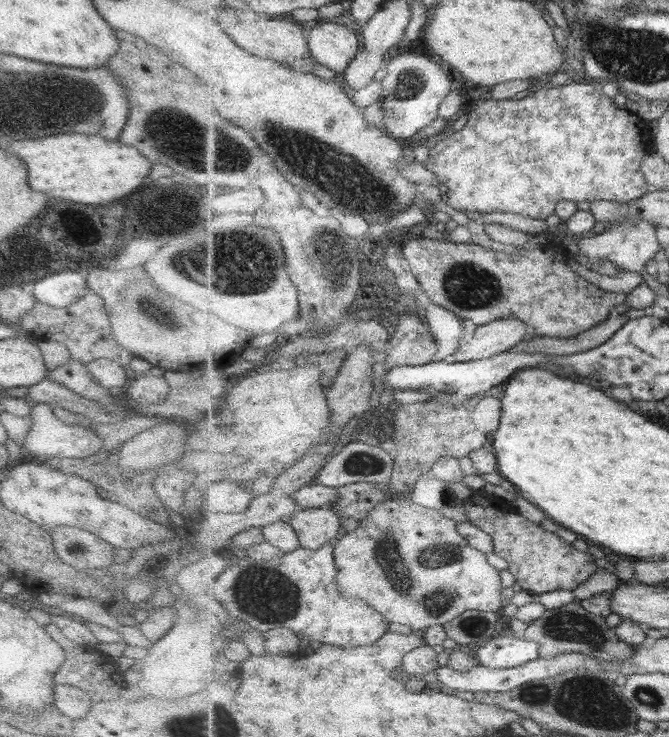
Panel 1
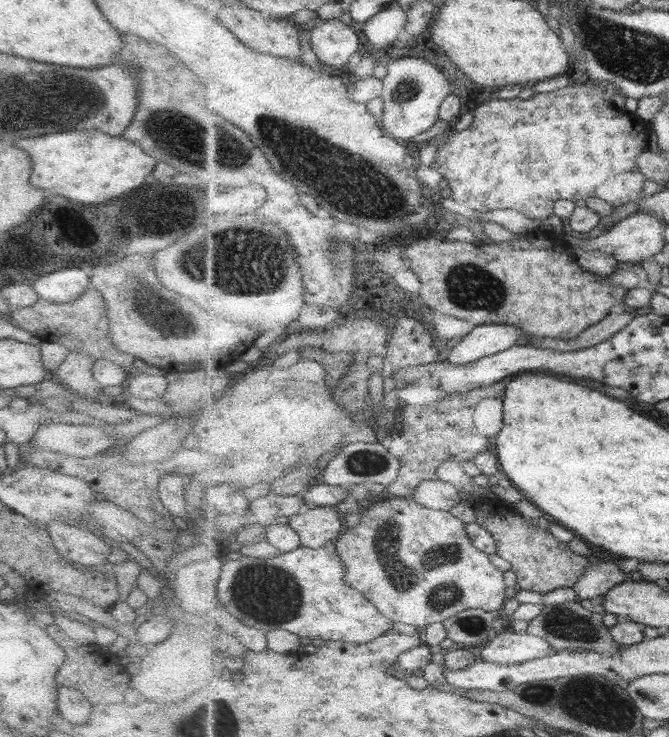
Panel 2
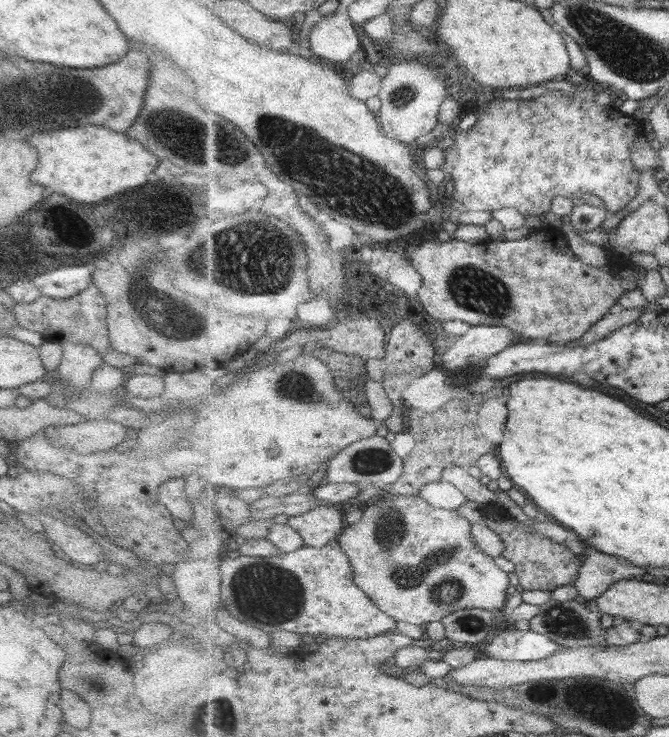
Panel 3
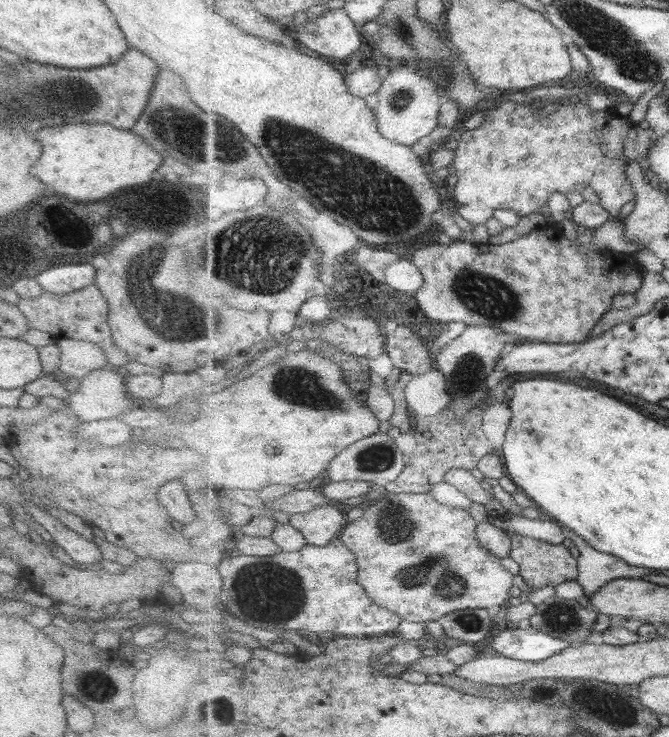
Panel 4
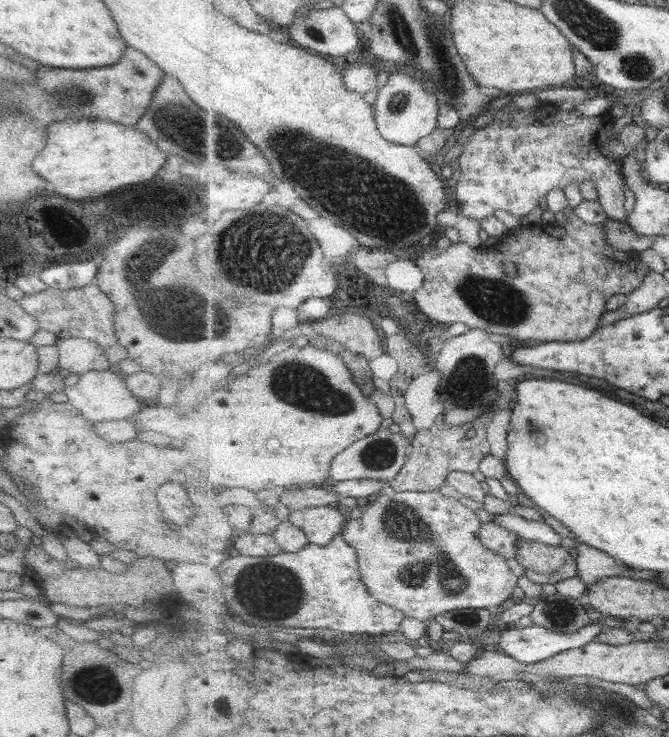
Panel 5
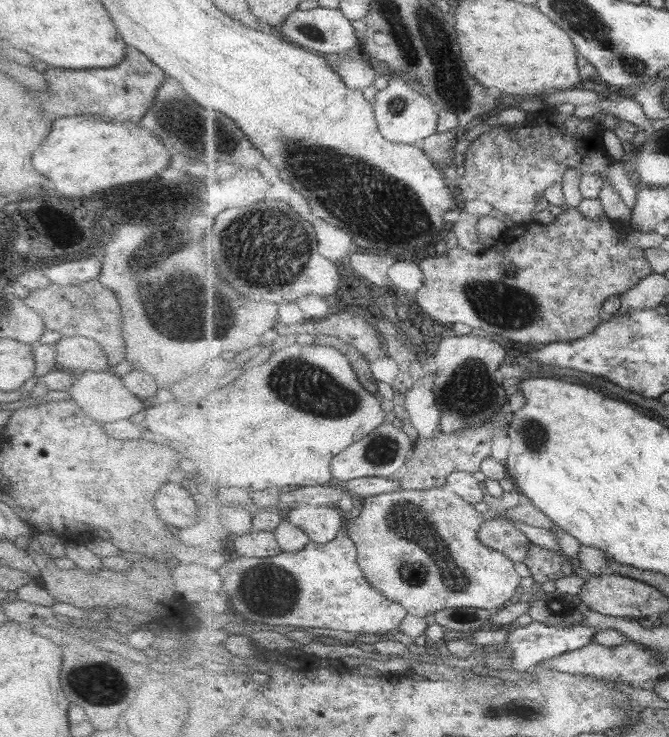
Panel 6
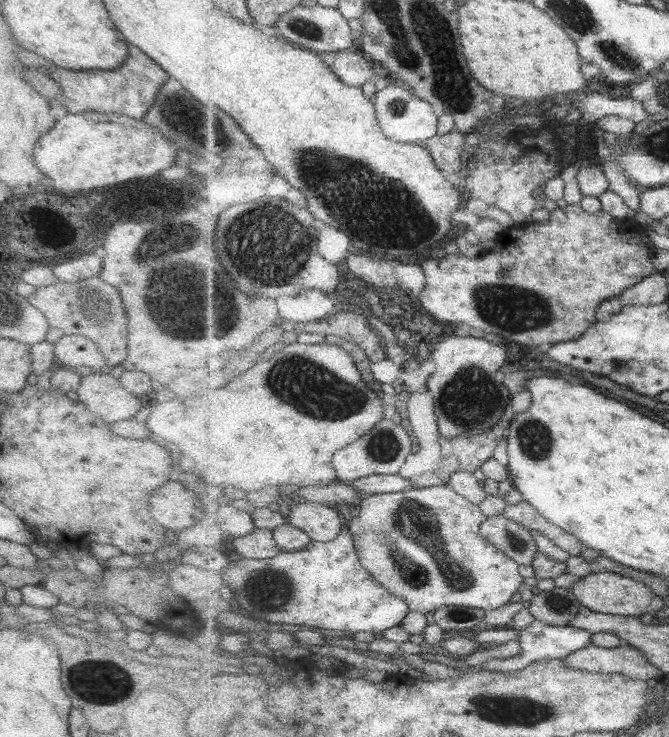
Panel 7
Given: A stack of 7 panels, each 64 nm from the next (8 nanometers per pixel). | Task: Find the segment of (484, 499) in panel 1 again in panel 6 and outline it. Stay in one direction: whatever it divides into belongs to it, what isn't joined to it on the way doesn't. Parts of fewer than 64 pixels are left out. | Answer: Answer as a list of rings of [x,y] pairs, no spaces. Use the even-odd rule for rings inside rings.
[[[529,544],[528,560],[524,563],[535,582],[557,582],[560,578],[573,576],[572,560],[565,552],[547,550],[537,544]]]

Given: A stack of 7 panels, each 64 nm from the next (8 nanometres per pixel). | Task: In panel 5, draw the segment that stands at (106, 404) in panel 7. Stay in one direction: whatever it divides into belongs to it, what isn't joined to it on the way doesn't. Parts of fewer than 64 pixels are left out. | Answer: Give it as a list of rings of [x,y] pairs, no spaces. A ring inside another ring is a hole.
[[[114,368],[108,370],[88,370],[80,374],[77,383],[63,389],[69,404],[91,424],[104,421],[128,419],[127,416],[139,410],[139,398],[133,396],[125,386],[122,375]]]

